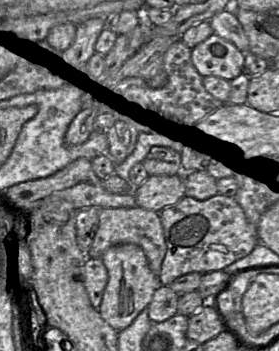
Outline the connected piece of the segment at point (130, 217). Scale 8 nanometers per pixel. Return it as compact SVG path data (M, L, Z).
M139 206L131 208L102 208L99 214L99 225L88 255L102 258L104 252L113 245L135 244L145 253L151 271L158 277L166 247L159 212L149 211Z

